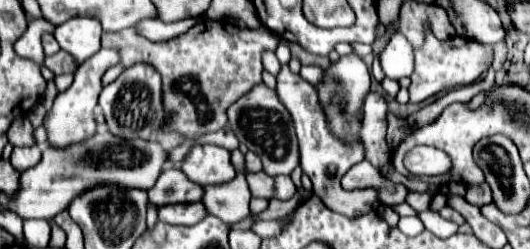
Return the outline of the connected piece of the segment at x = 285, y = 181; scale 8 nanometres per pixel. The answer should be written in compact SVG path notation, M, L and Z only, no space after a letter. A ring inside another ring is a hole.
M278 176L276 178L276 198L278 200L290 200L294 192L296 192L296 186L290 180L290 176Z

